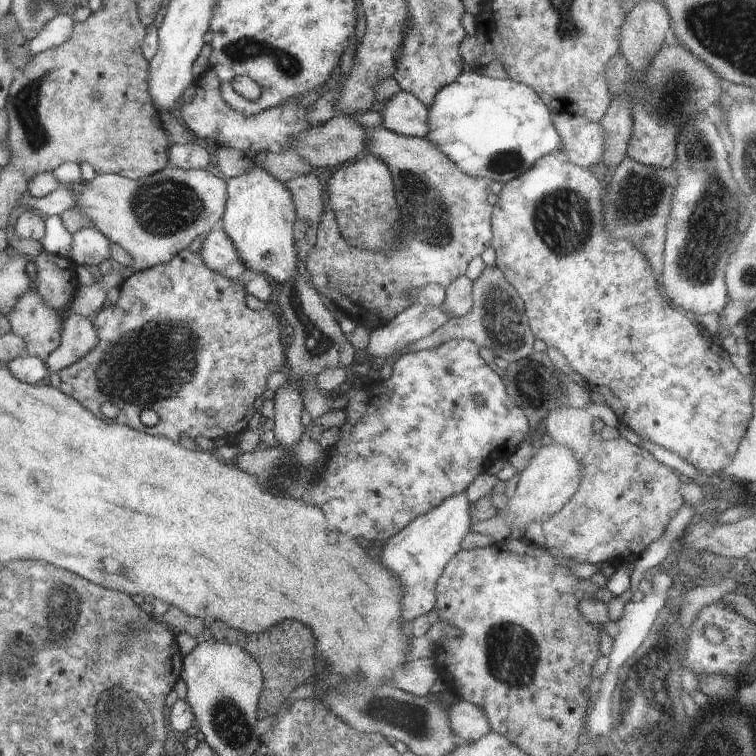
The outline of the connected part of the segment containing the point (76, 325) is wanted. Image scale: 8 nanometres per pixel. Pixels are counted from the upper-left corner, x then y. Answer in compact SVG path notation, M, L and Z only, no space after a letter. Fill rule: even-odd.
M77 313L70 314L62 328L60 347L45 361L49 371L59 373L71 366L96 348L98 342L98 332L91 320Z

